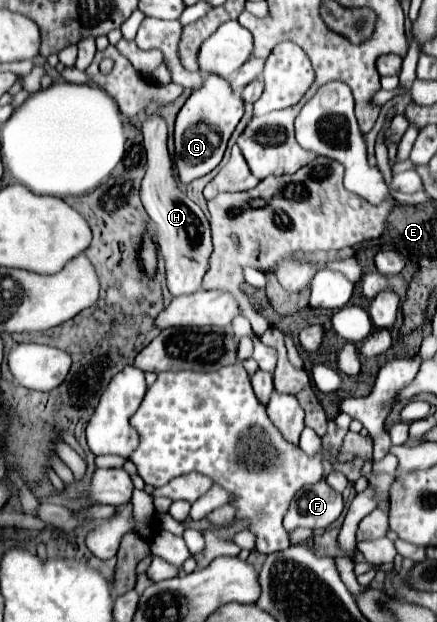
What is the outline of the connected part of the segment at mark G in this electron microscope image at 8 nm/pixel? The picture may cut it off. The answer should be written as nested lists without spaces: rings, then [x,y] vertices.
[[[209,75],[203,81],[203,85],[191,93],[191,97],[177,113],[175,133],[173,133],[175,141],[173,161],[177,167],[179,181],[183,185],[189,185],[191,181],[207,175],[221,163],[227,141],[235,131],[237,123],[241,121],[241,117],[243,117],[243,99],[231,91],[229,81],[217,75]]]

